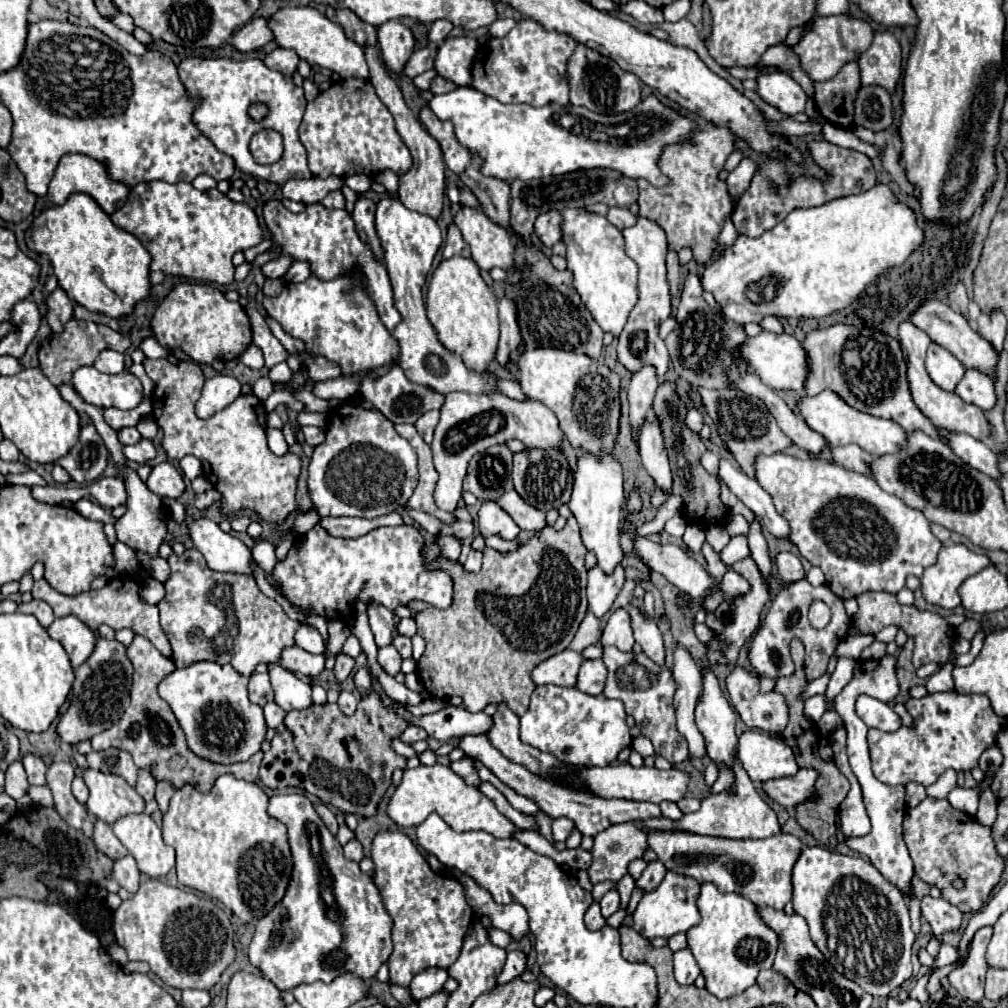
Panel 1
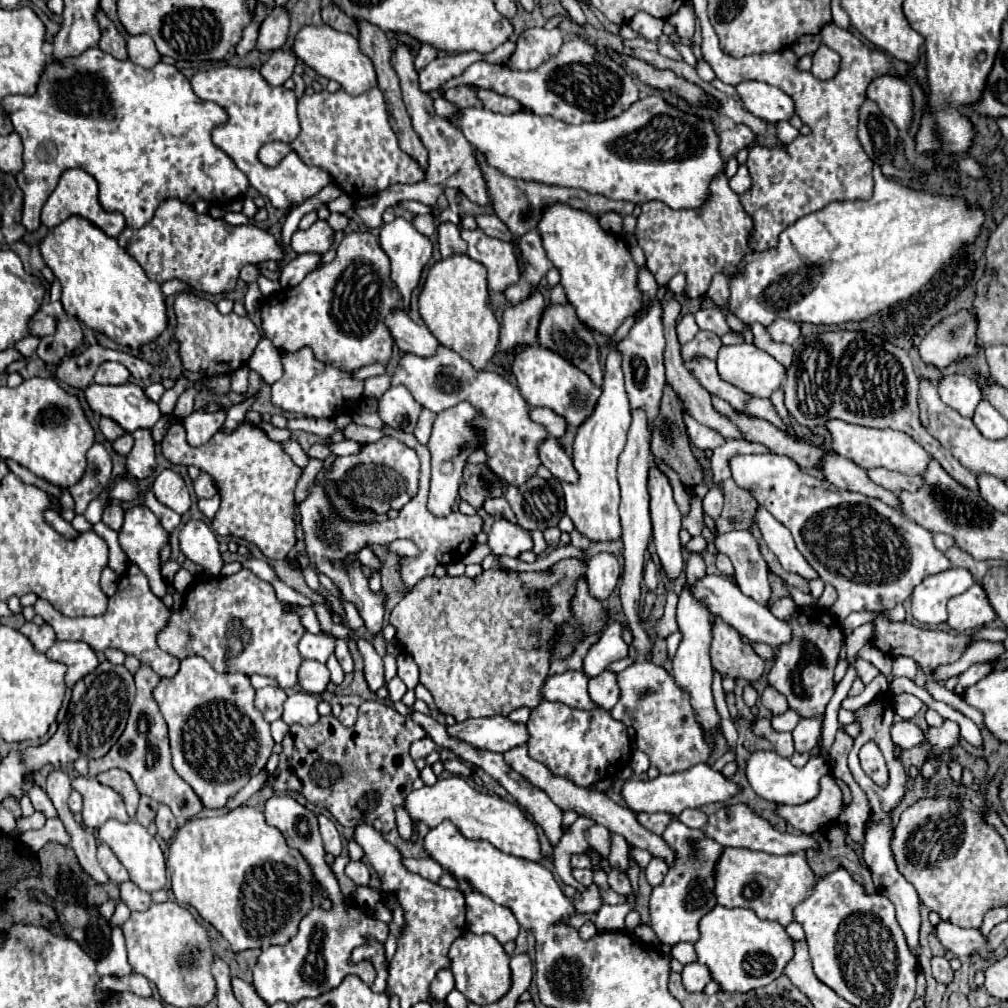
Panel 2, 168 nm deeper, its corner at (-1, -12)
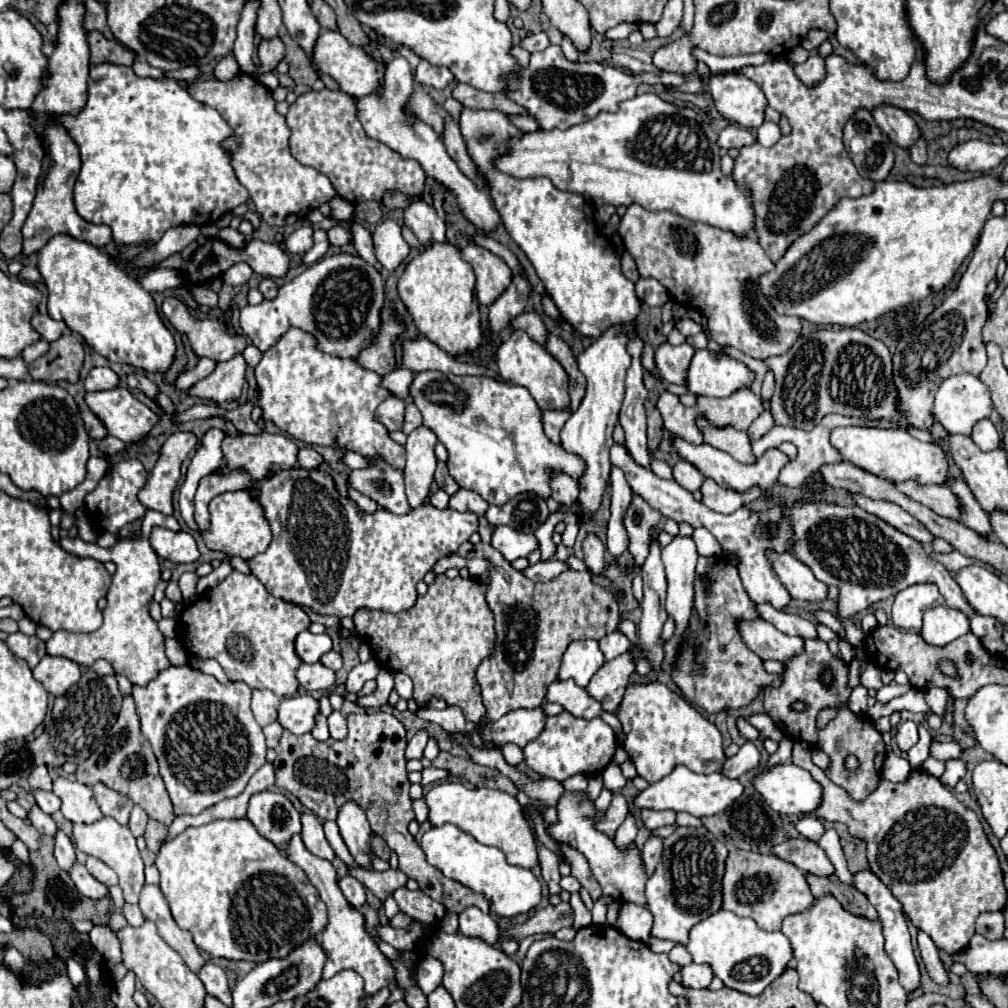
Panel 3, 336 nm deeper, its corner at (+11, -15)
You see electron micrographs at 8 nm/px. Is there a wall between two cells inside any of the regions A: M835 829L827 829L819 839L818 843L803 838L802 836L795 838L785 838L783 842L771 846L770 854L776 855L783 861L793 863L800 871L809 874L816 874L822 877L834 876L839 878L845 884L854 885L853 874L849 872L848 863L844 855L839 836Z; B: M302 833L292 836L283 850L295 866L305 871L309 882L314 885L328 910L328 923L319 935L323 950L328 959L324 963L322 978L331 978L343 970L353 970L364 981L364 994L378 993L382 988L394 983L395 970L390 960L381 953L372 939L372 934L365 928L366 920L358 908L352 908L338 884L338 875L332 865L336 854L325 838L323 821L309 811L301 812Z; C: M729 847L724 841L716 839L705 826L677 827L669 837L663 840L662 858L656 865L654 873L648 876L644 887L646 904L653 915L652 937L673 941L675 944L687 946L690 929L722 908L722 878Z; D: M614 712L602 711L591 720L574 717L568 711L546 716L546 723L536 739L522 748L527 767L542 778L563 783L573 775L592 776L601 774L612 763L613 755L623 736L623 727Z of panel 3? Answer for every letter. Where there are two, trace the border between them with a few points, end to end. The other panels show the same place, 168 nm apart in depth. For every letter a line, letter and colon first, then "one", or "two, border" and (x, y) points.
A: two, border (818, 843), (818, 846), (826, 854), (832, 865), (833, 874)
B: two, border (300, 835), (304, 846), (308, 850), (330, 862)
C: one
D: two, border (600, 715), (610, 727), (619, 737)

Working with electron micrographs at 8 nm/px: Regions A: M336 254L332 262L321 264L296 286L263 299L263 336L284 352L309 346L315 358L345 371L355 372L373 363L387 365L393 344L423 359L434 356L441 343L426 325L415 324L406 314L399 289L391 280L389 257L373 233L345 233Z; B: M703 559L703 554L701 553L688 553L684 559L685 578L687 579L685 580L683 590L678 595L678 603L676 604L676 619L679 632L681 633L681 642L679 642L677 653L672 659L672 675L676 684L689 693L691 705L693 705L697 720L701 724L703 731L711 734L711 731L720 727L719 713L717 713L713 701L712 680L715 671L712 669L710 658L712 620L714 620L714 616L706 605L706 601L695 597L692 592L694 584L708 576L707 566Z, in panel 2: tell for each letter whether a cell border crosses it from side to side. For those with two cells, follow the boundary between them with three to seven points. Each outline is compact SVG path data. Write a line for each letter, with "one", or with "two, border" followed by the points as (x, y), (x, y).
A: two, border (403, 309), (395, 309), (385, 319), (386, 326), (394, 343)
B: one

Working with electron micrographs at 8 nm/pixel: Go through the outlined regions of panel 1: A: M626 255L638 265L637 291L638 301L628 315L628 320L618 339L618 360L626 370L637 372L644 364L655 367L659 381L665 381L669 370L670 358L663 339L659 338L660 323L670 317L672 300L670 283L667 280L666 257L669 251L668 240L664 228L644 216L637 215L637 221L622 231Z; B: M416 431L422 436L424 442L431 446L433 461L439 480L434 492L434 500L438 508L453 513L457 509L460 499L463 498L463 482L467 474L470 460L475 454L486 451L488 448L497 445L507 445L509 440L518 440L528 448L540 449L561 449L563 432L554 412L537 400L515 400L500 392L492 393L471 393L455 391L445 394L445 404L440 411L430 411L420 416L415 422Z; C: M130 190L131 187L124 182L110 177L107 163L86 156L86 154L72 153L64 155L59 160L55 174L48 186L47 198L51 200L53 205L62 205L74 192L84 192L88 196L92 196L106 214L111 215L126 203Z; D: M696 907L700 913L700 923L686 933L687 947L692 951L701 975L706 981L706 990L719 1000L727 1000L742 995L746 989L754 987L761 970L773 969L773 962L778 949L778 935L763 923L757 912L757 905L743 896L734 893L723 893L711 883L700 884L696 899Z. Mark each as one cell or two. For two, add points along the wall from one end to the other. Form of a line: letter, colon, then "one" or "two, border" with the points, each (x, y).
A: one
B: two, border (439, 411), (439, 418), (429, 445)
C: one
D: one

